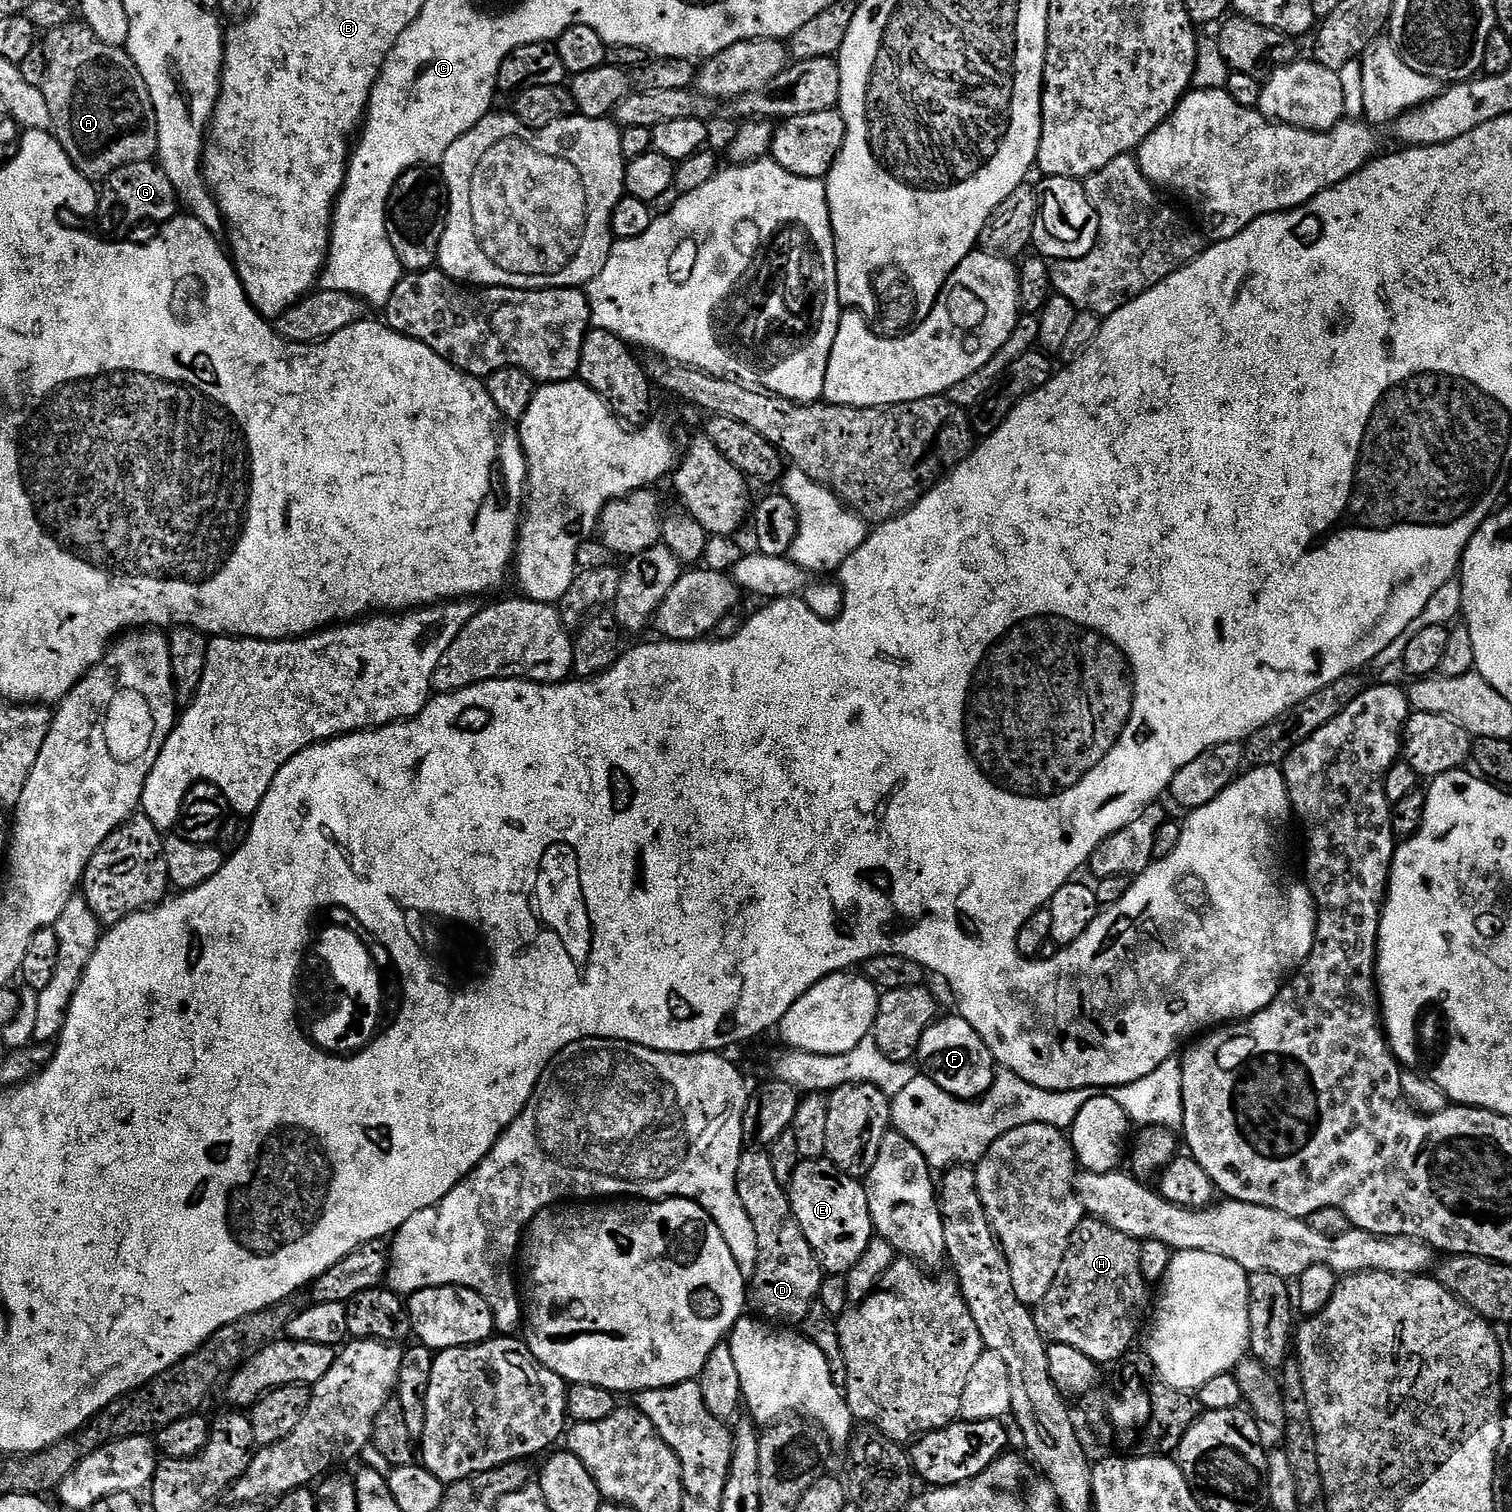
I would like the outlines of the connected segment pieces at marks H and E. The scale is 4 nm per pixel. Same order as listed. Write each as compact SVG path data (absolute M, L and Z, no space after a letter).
M1081 1219L1062 1266L1058 1266L1050 1294L1034 1308L1036 1325L1045 1341L1074 1346L1098 1366L1123 1361L1140 1328L1140 1315L1148 1300L1149 1285L1140 1268L1140 1246L1141 1241L1101 1220Z
M821 1158L801 1160L786 1191L794 1218L806 1242L816 1253L821 1269L828 1274L848 1273L860 1261L874 1238L867 1187L857 1177L846 1175L828 1159Z

